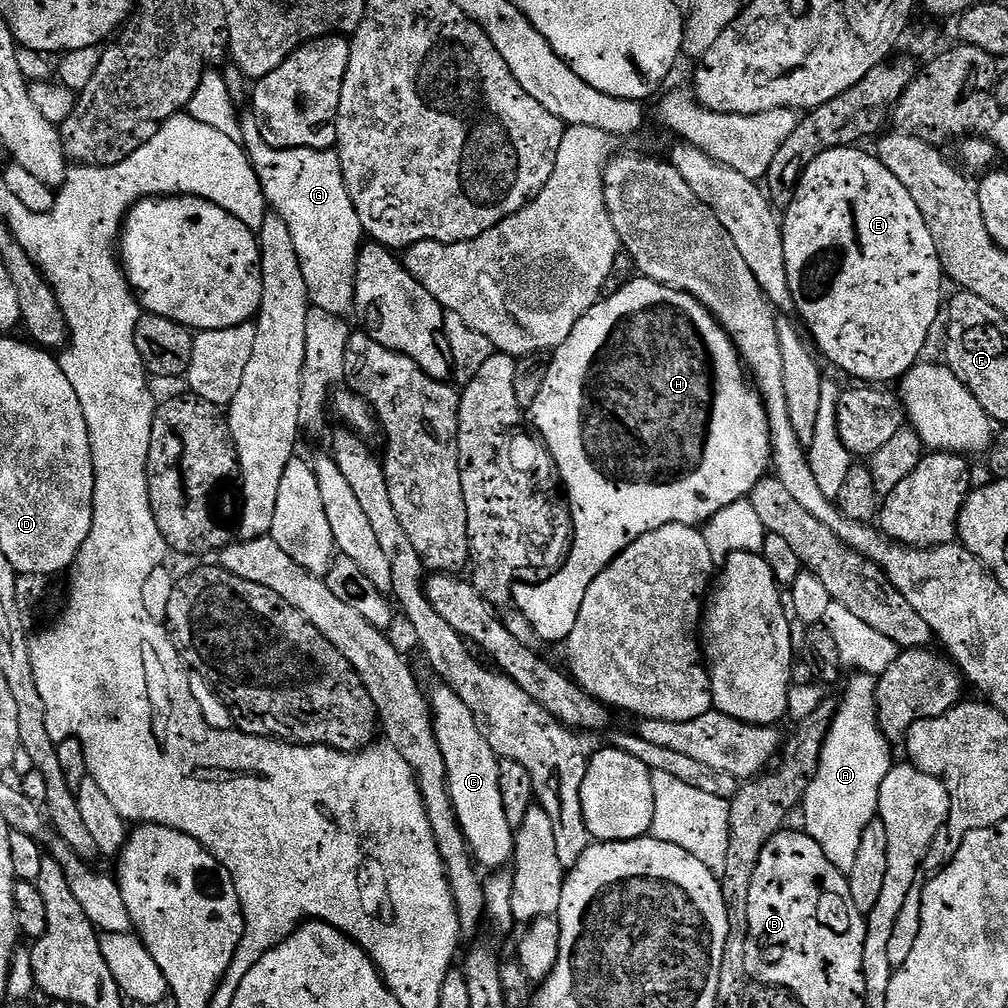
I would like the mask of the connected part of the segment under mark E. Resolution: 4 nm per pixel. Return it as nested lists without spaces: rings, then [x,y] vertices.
[[[863,147],[835,148],[826,150],[826,154],[818,154],[810,166],[800,176],[800,185],[796,187],[794,202],[782,216],[784,230],[784,249],[786,250],[786,274],[792,291],[792,303],[795,311],[800,311],[804,319],[803,327],[810,337],[811,343],[818,349],[819,355],[836,368],[841,368],[848,376],[853,376],[856,382],[884,382],[880,380],[899,381],[911,368],[915,368],[924,347],[928,344],[928,335],[936,324],[936,319],[942,316],[942,301],[944,296],[944,284],[946,277],[944,268],[938,258],[938,246],[934,246],[934,237],[930,235],[930,229],[926,227],[926,218],[922,218],[922,210],[918,210],[918,202],[910,198],[910,190],[882,166],[879,156],[871,151],[863,152]]]

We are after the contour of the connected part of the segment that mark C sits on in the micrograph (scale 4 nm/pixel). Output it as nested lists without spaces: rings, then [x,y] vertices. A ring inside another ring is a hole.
[[[440,682],[437,685],[437,688],[430,692],[430,711],[436,741],[446,762],[452,809],[456,811],[473,861],[481,869],[503,869],[512,864],[516,834],[506,820],[506,809],[502,806],[500,760],[494,750],[490,750],[490,742],[482,738],[478,722],[474,722],[474,714],[470,714],[466,702],[462,702],[462,698],[458,698],[458,694],[454,694],[448,684]]]

